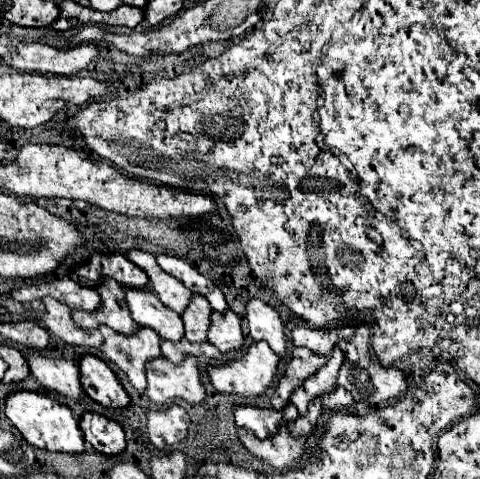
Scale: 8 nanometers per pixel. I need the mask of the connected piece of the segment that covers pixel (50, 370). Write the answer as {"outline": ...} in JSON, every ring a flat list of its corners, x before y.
{"outline":[[29,354,25,356,29,362,29,374,47,390,57,390,59,394,81,400,85,398,81,382,79,382,79,368,73,360,61,356,43,356,43,354]]}

